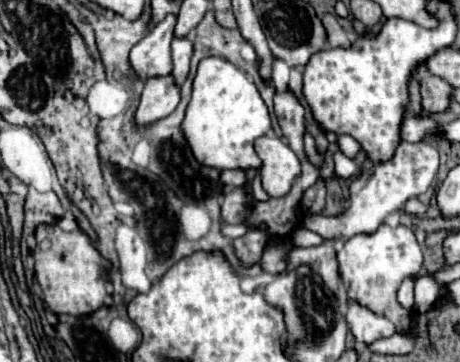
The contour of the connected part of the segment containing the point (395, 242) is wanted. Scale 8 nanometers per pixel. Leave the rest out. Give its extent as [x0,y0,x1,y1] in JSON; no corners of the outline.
[338,224,424,332]

